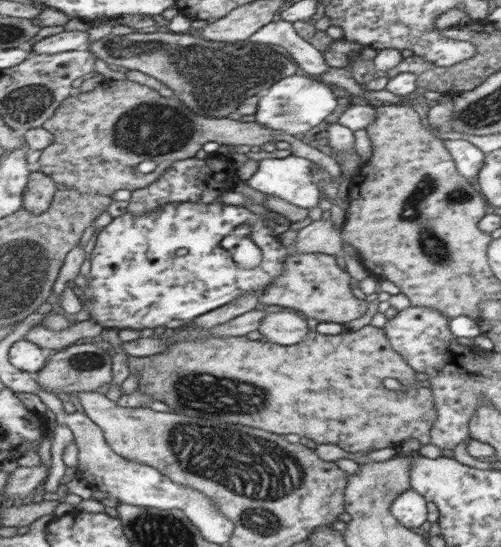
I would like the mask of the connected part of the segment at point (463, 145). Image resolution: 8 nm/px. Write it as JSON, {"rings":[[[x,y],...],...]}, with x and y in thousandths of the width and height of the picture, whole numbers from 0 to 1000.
{"rings":[[[924,250],[880,258],[898,276],[900,287],[912,300],[914,314],[924,318],[936,329],[936,335],[942,327],[948,327],[948,320],[952,327],[952,318],[964,303],[964,293],[968,293],[968,282]]]}

